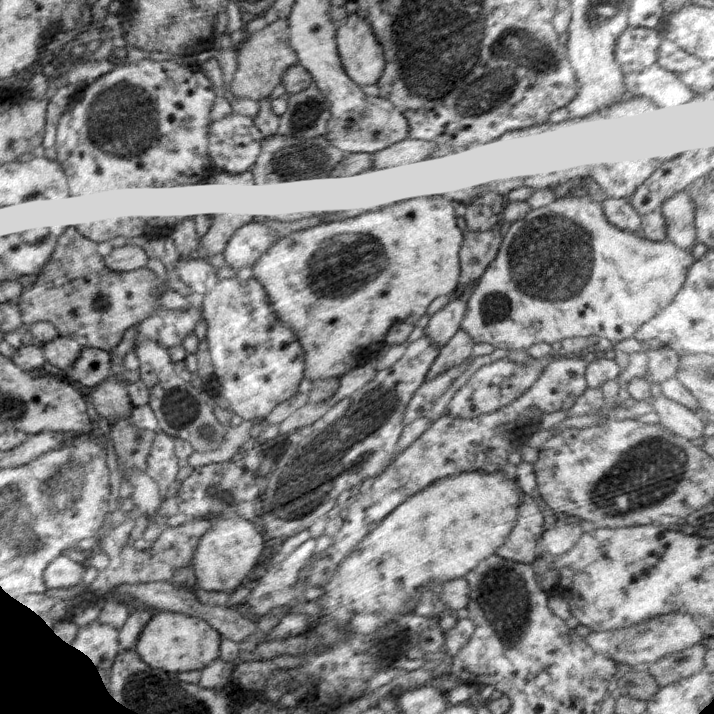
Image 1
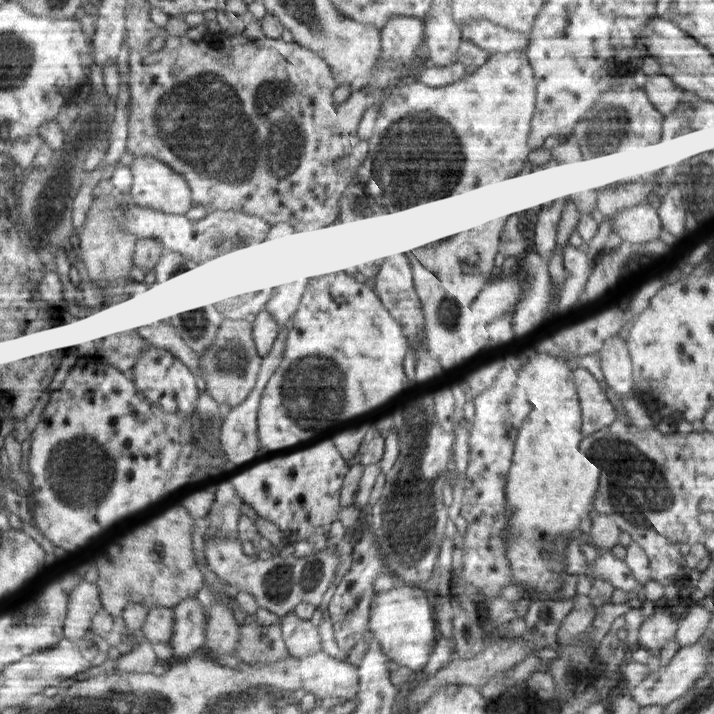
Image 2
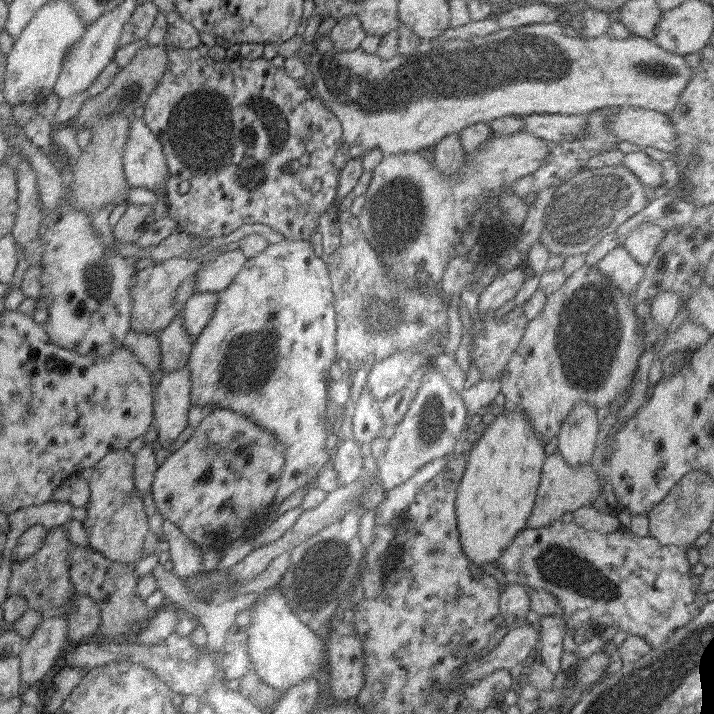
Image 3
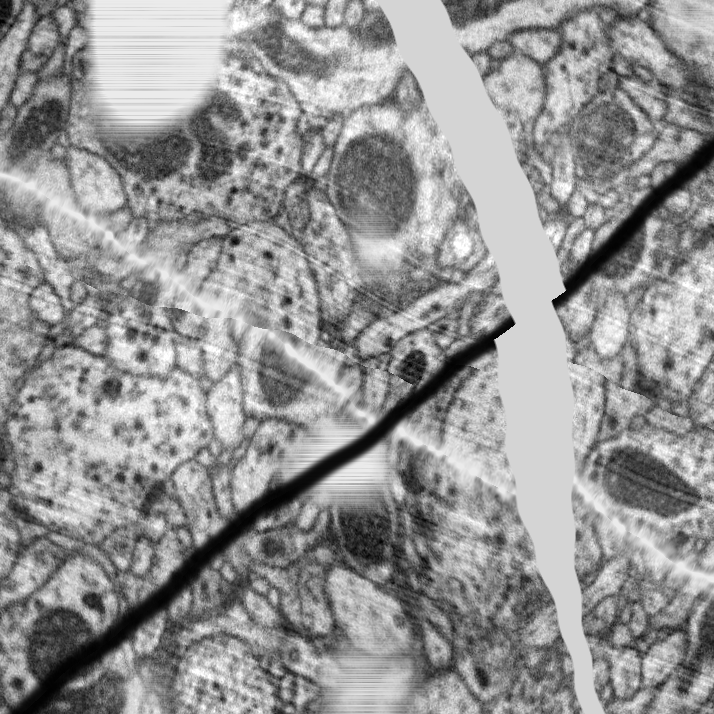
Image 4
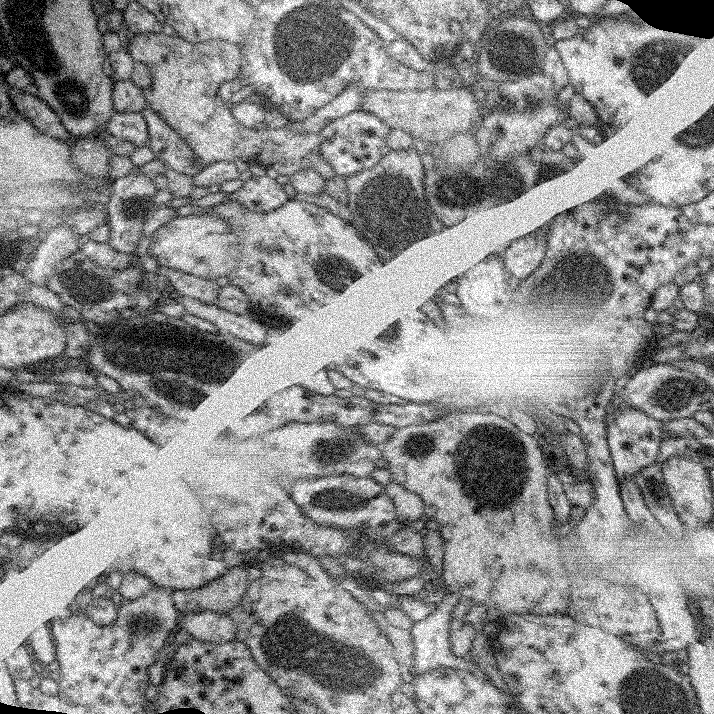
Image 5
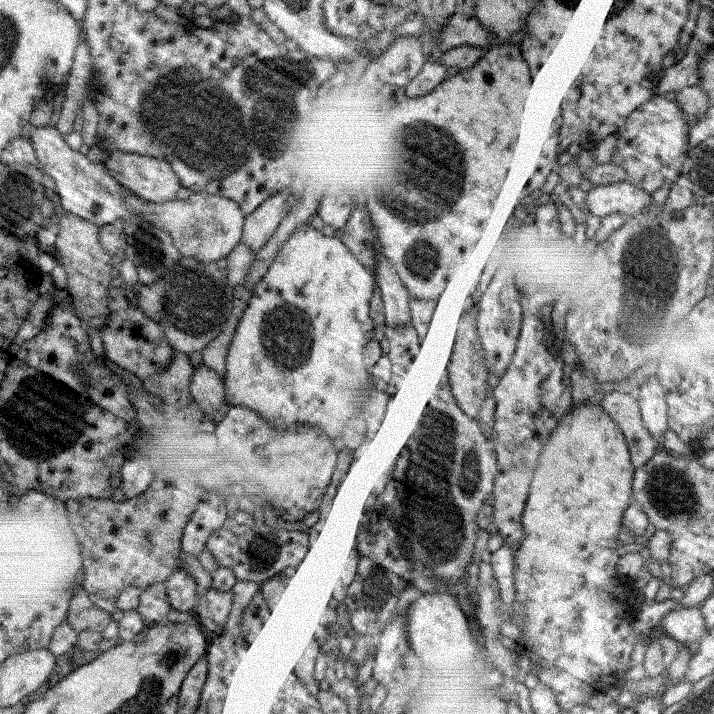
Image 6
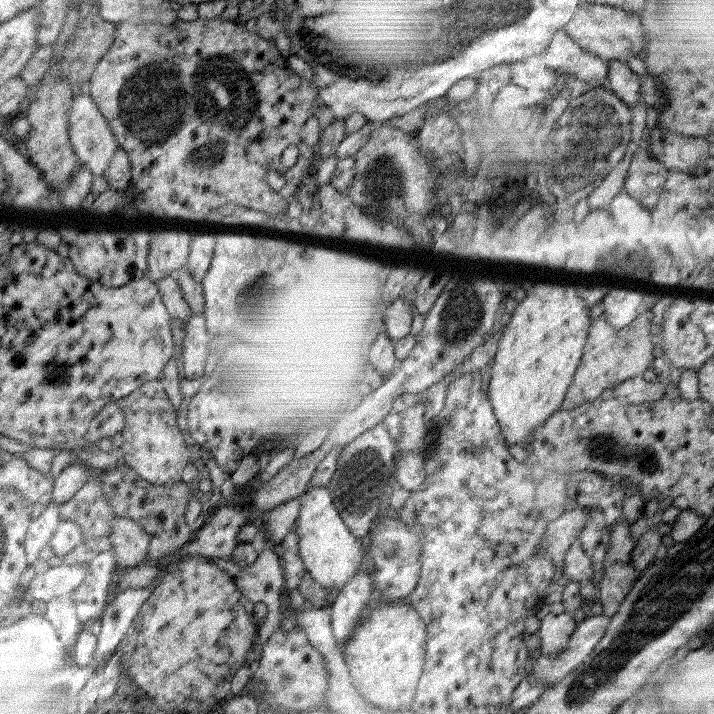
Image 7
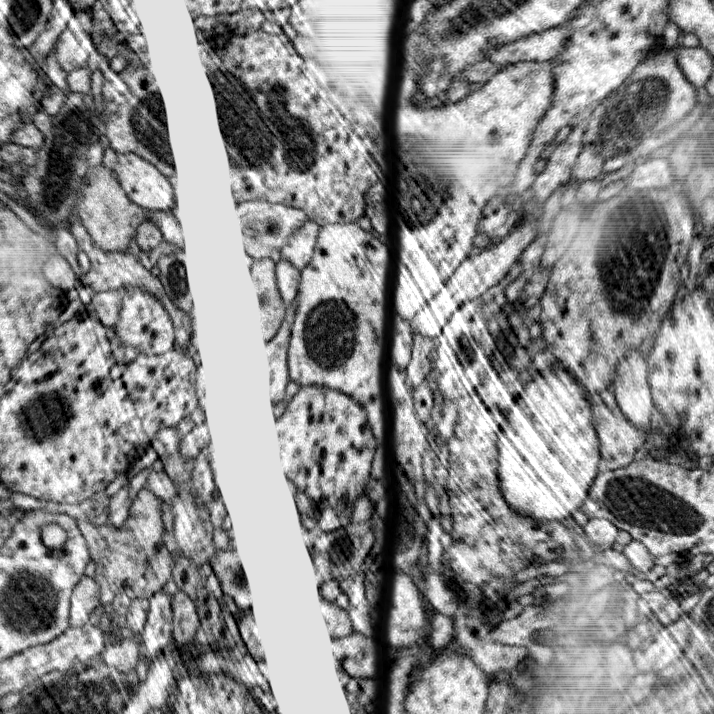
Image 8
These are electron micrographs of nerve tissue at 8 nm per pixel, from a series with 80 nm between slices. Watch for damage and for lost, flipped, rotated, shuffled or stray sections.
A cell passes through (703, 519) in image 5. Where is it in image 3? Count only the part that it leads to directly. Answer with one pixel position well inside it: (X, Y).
(421, 9)

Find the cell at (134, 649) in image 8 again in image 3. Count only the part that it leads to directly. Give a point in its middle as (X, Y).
(4, 674)

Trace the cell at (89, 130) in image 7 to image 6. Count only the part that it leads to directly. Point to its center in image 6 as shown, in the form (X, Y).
(152, 180)

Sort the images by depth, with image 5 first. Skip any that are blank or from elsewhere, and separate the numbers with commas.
5, 6, 1, 2, 8, 4, 3, 7

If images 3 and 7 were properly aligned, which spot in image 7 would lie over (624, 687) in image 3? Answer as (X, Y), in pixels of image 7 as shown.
(676, 571)

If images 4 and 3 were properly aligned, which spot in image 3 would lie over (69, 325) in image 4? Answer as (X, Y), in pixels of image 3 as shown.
(23, 284)

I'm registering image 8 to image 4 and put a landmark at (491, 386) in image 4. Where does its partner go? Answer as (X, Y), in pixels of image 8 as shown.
(538, 405)

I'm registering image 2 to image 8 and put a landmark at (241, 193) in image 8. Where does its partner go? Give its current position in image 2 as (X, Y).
(207, 209)

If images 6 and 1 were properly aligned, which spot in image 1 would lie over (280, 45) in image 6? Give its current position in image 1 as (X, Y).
(560, 31)

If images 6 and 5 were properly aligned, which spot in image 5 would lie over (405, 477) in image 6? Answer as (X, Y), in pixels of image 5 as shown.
(189, 324)

